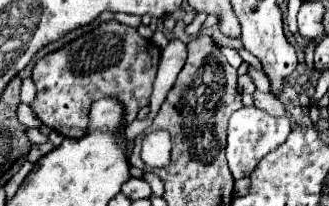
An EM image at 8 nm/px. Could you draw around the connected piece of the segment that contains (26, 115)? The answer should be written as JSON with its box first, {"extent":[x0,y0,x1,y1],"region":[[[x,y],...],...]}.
{"extent":[17,103,41,127],"region":[[[21,103],[21,105],[19,105],[17,117],[19,117],[19,121],[21,121],[23,125],[27,125],[27,127],[41,127],[41,121],[35,117],[33,109],[31,109],[29,105],[25,105],[25,103]]]}

